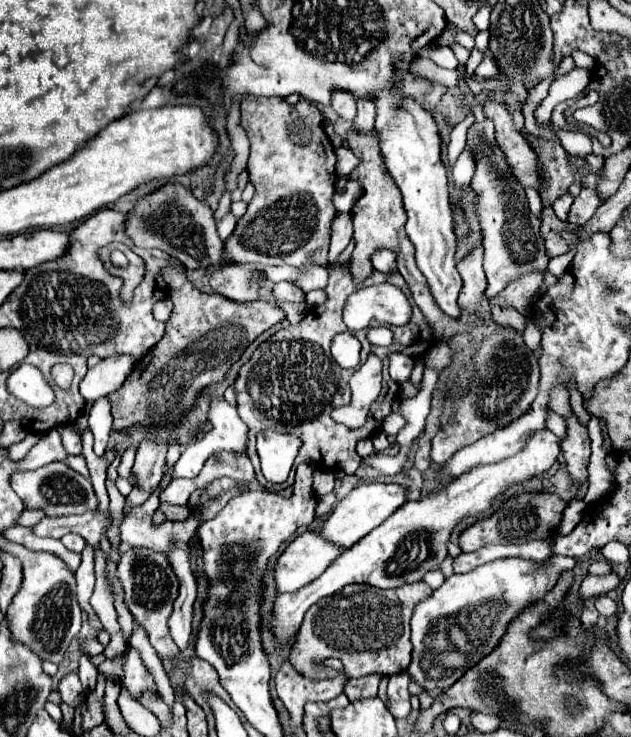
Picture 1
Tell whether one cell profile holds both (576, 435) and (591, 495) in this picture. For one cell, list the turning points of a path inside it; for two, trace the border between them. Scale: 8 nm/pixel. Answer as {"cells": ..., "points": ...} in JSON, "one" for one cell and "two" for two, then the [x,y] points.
{"cells":"two","points":[[587,426],[588,433],[590,434],[590,437],[592,439],[592,454],[590,457],[590,464],[588,467],[588,479]]}

